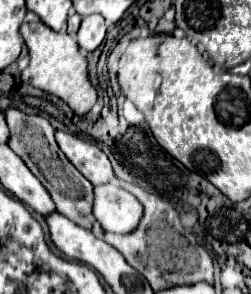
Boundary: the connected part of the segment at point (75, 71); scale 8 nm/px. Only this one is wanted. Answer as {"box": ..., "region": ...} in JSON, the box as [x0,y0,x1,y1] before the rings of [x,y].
{"box":[19,22,97,116],"region":[[[23,22],[19,32],[29,50],[29,66],[21,74],[23,82],[59,96],[79,116],[87,114],[97,102],[97,92],[87,78],[87,60],[79,54],[77,40],[67,32],[53,32],[43,22]]]}

